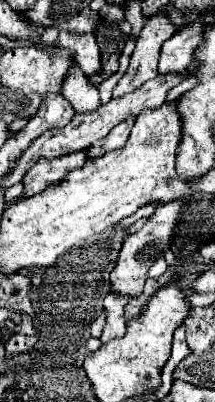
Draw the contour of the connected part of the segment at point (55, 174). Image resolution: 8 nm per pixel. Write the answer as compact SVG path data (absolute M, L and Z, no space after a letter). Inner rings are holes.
M82 151L70 153L70 155L62 157L62 159L58 157L58 161L38 161L38 165L34 165L34 169L30 169L22 179L22 183L24 183L22 197L42 193L50 185L56 185L70 171L80 169L84 165L84 161L86 161L86 155Z

